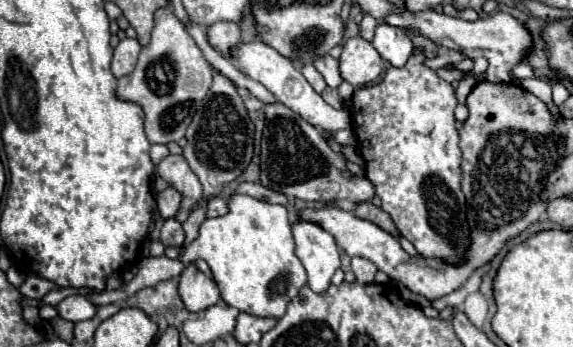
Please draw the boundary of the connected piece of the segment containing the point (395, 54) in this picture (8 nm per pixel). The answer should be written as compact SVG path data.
M380 23L376 27L374 35L374 49L380 53L384 61L388 61L392 67L404 67L404 63L414 53L414 43L406 35L406 31Z

